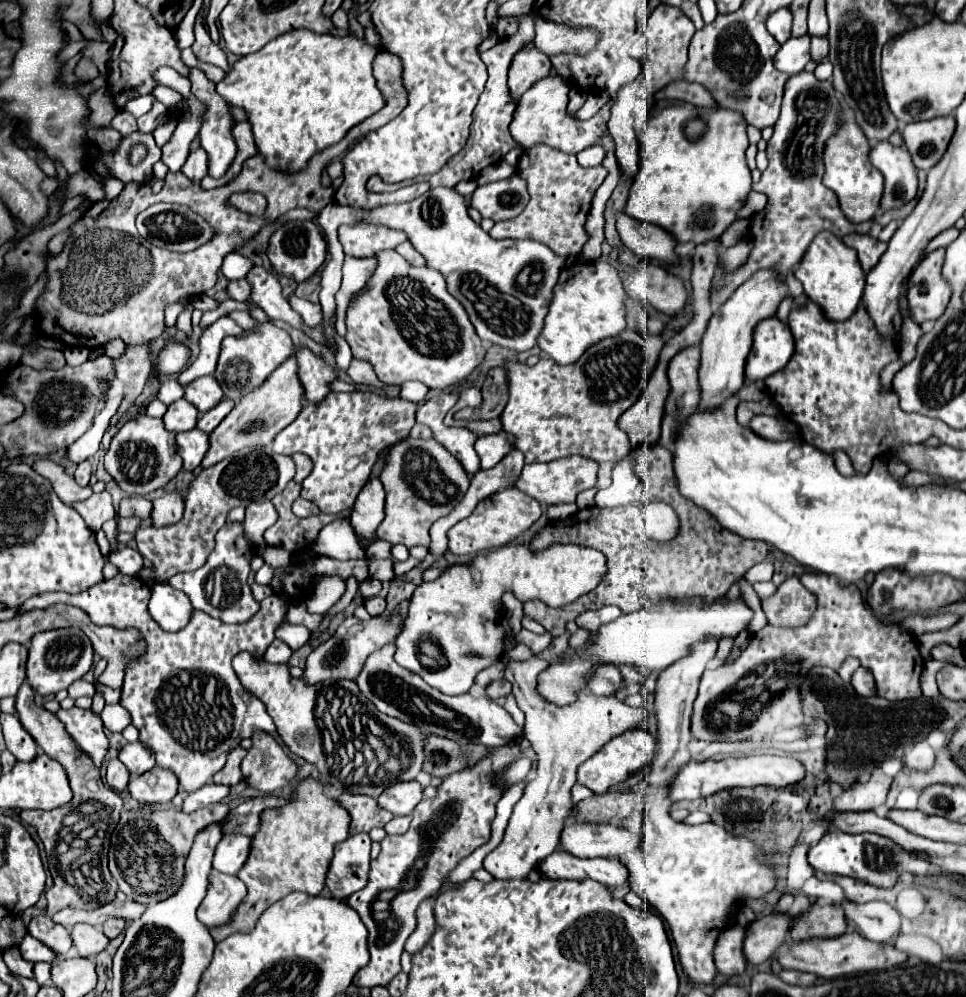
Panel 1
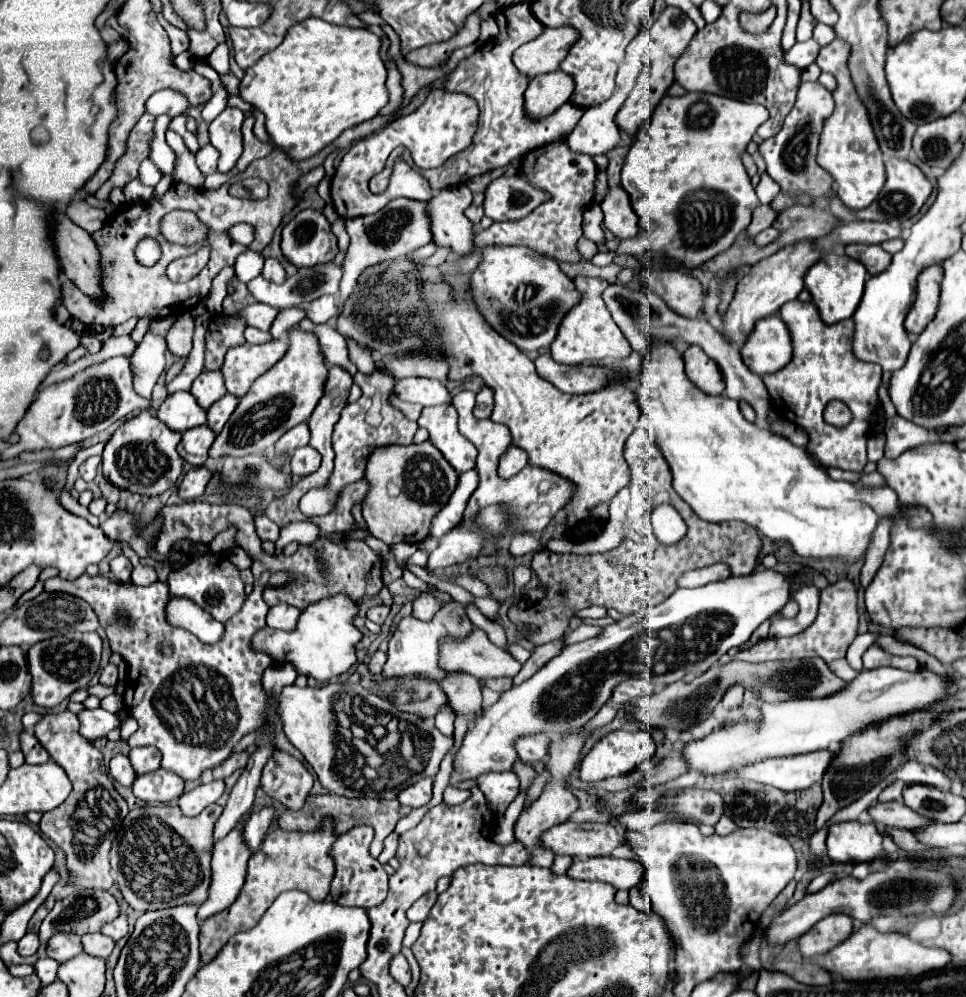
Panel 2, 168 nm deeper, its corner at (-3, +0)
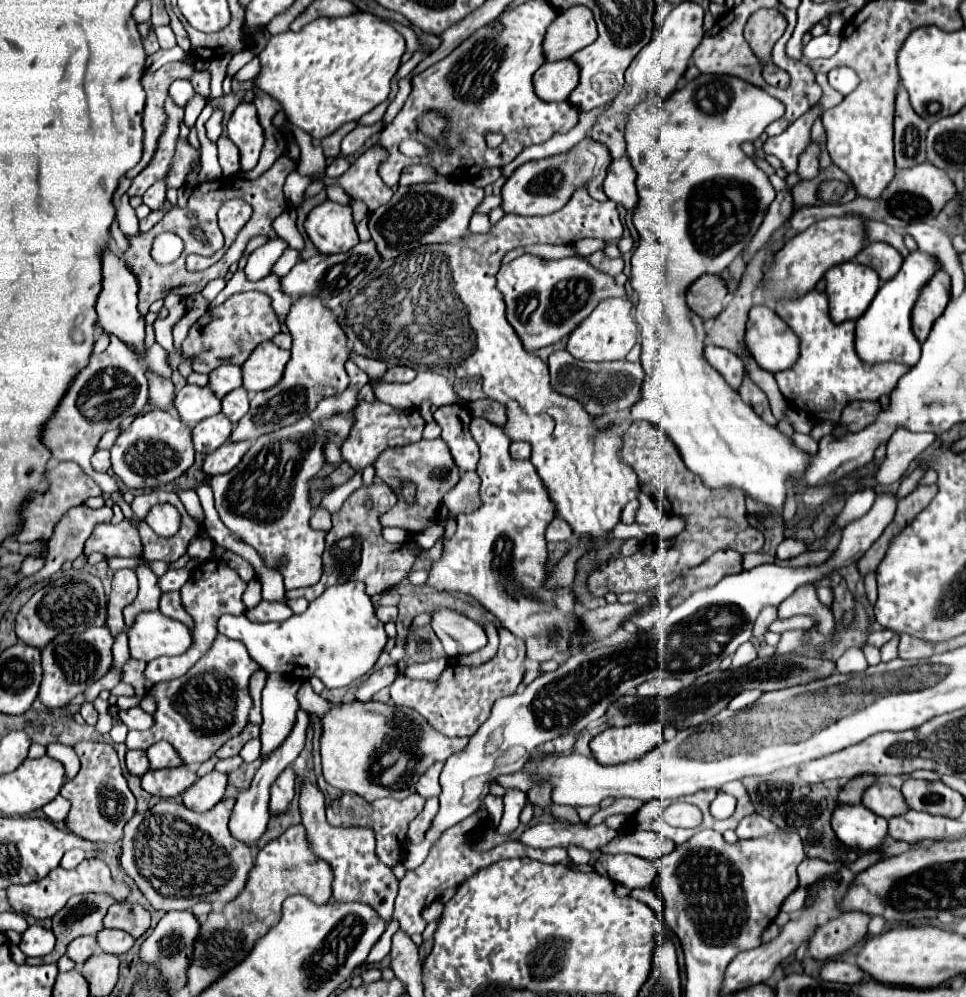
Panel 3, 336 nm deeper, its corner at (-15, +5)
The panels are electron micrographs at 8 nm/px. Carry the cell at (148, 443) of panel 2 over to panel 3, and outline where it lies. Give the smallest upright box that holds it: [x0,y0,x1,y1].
[112,409,194,487]

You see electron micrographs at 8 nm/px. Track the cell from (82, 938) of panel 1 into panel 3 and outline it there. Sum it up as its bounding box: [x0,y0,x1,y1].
[96,929,134,955]

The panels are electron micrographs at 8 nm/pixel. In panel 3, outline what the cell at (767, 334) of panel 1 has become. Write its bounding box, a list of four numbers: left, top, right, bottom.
[746,305,800,373]

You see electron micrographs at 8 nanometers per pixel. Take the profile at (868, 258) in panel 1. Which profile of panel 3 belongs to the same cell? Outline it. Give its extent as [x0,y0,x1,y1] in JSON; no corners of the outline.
[856,243,902,281]

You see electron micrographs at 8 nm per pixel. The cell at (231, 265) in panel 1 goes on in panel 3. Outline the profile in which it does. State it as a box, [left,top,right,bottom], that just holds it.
[244,237,288,281]

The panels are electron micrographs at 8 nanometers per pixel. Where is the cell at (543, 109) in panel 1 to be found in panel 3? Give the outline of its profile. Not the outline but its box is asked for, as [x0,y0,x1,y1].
[534,59,578,101]

